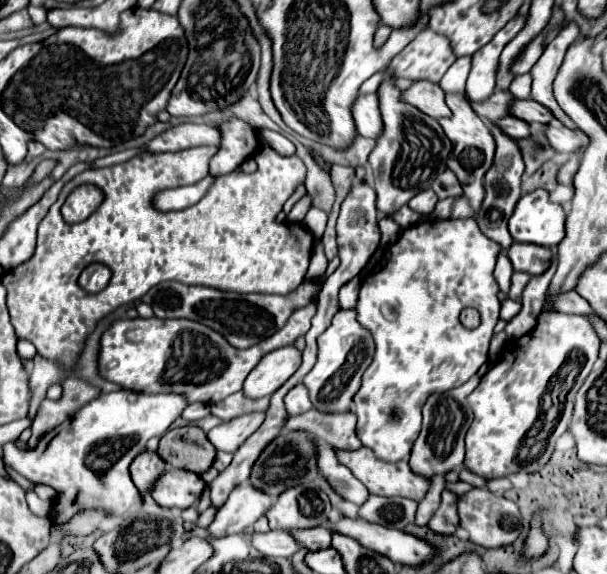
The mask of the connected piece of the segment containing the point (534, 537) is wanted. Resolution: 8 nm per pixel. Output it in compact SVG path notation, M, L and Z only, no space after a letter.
M535 518L531 522L531 530L529 536L525 540L525 556L533 558L533 556L541 556L547 550L547 538L543 534L543 530L539 528L539 518Z

